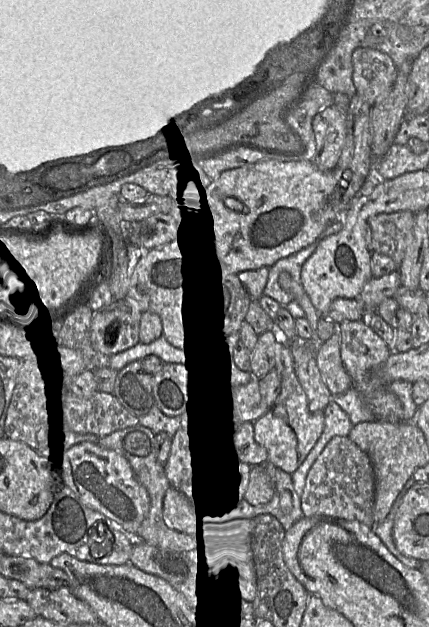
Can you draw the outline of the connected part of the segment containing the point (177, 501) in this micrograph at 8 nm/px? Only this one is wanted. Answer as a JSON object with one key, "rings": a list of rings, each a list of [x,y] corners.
{"rings":[[[171,486],[164,495],[163,517],[166,524],[174,530],[187,534],[196,534],[201,530],[186,498]]]}

